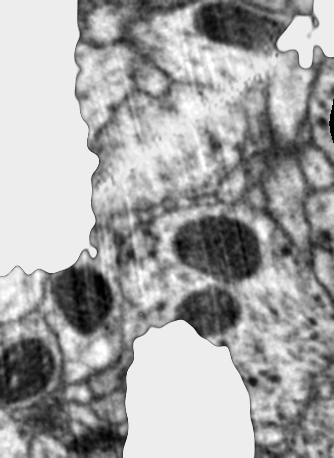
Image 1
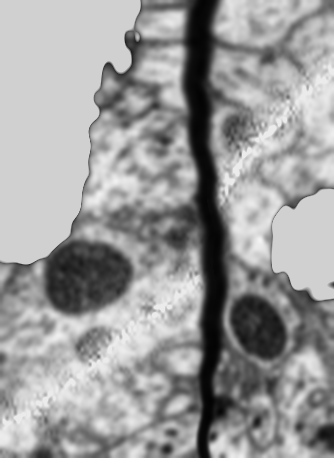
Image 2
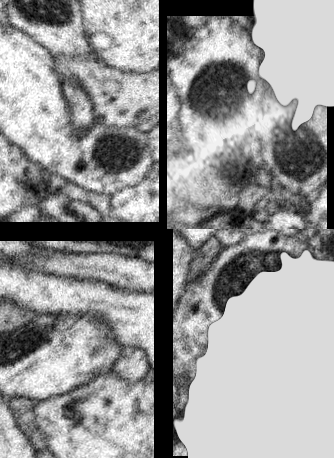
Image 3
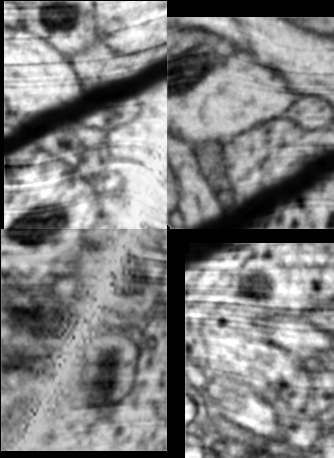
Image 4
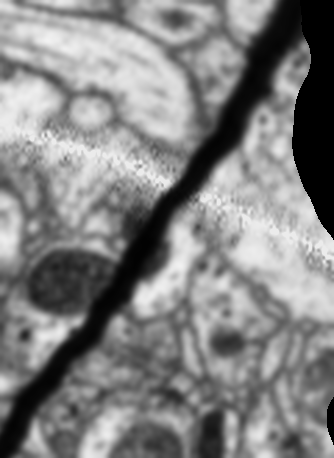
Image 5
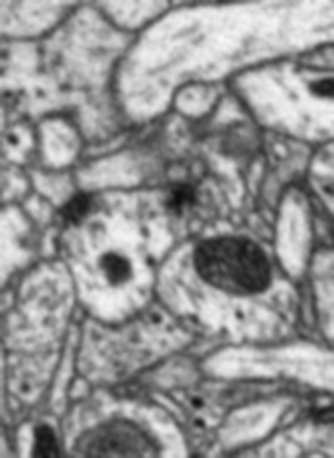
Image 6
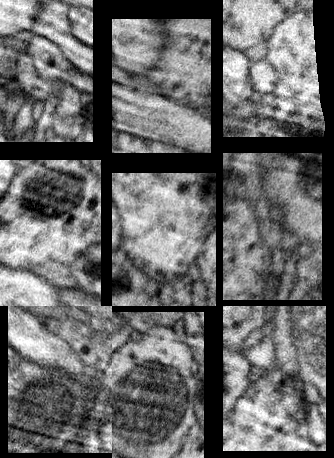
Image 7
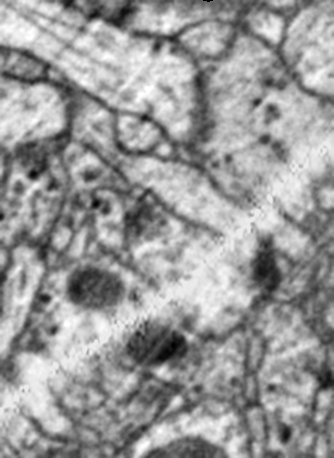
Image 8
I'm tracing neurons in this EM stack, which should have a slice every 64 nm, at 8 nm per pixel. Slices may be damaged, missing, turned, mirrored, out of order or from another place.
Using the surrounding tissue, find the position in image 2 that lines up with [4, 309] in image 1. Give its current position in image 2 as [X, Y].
[264, 257]

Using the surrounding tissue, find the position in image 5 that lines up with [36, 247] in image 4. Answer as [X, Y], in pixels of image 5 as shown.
[153, 288]

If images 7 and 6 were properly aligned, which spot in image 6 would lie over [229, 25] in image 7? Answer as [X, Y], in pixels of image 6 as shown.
[57, 101]

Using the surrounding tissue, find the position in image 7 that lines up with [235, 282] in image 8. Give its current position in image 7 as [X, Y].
[181, 214]

